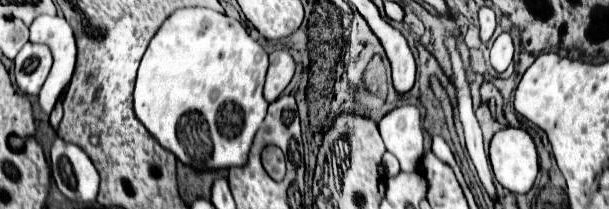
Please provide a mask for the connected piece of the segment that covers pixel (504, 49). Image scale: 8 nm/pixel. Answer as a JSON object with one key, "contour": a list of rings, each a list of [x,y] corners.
{"contour":[[[503,32],[497,40],[495,40],[495,44],[493,44],[493,48],[491,48],[491,58],[489,58],[489,62],[491,62],[491,66],[497,70],[497,72],[505,72],[507,70],[507,66],[511,64],[511,60],[513,60],[513,38],[511,38],[511,34],[507,34],[507,32]]]}

